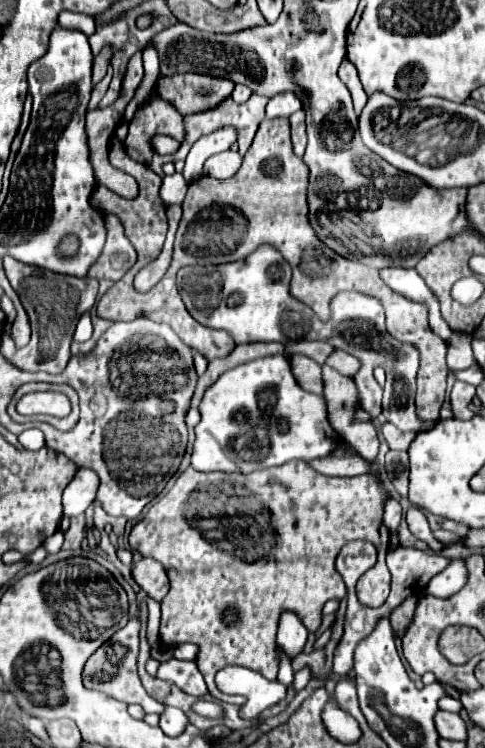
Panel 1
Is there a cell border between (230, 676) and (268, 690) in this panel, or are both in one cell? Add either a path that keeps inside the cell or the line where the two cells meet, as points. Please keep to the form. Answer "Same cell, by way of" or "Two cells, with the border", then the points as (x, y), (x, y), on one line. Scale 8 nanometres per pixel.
Same cell, by way of (249, 682)

